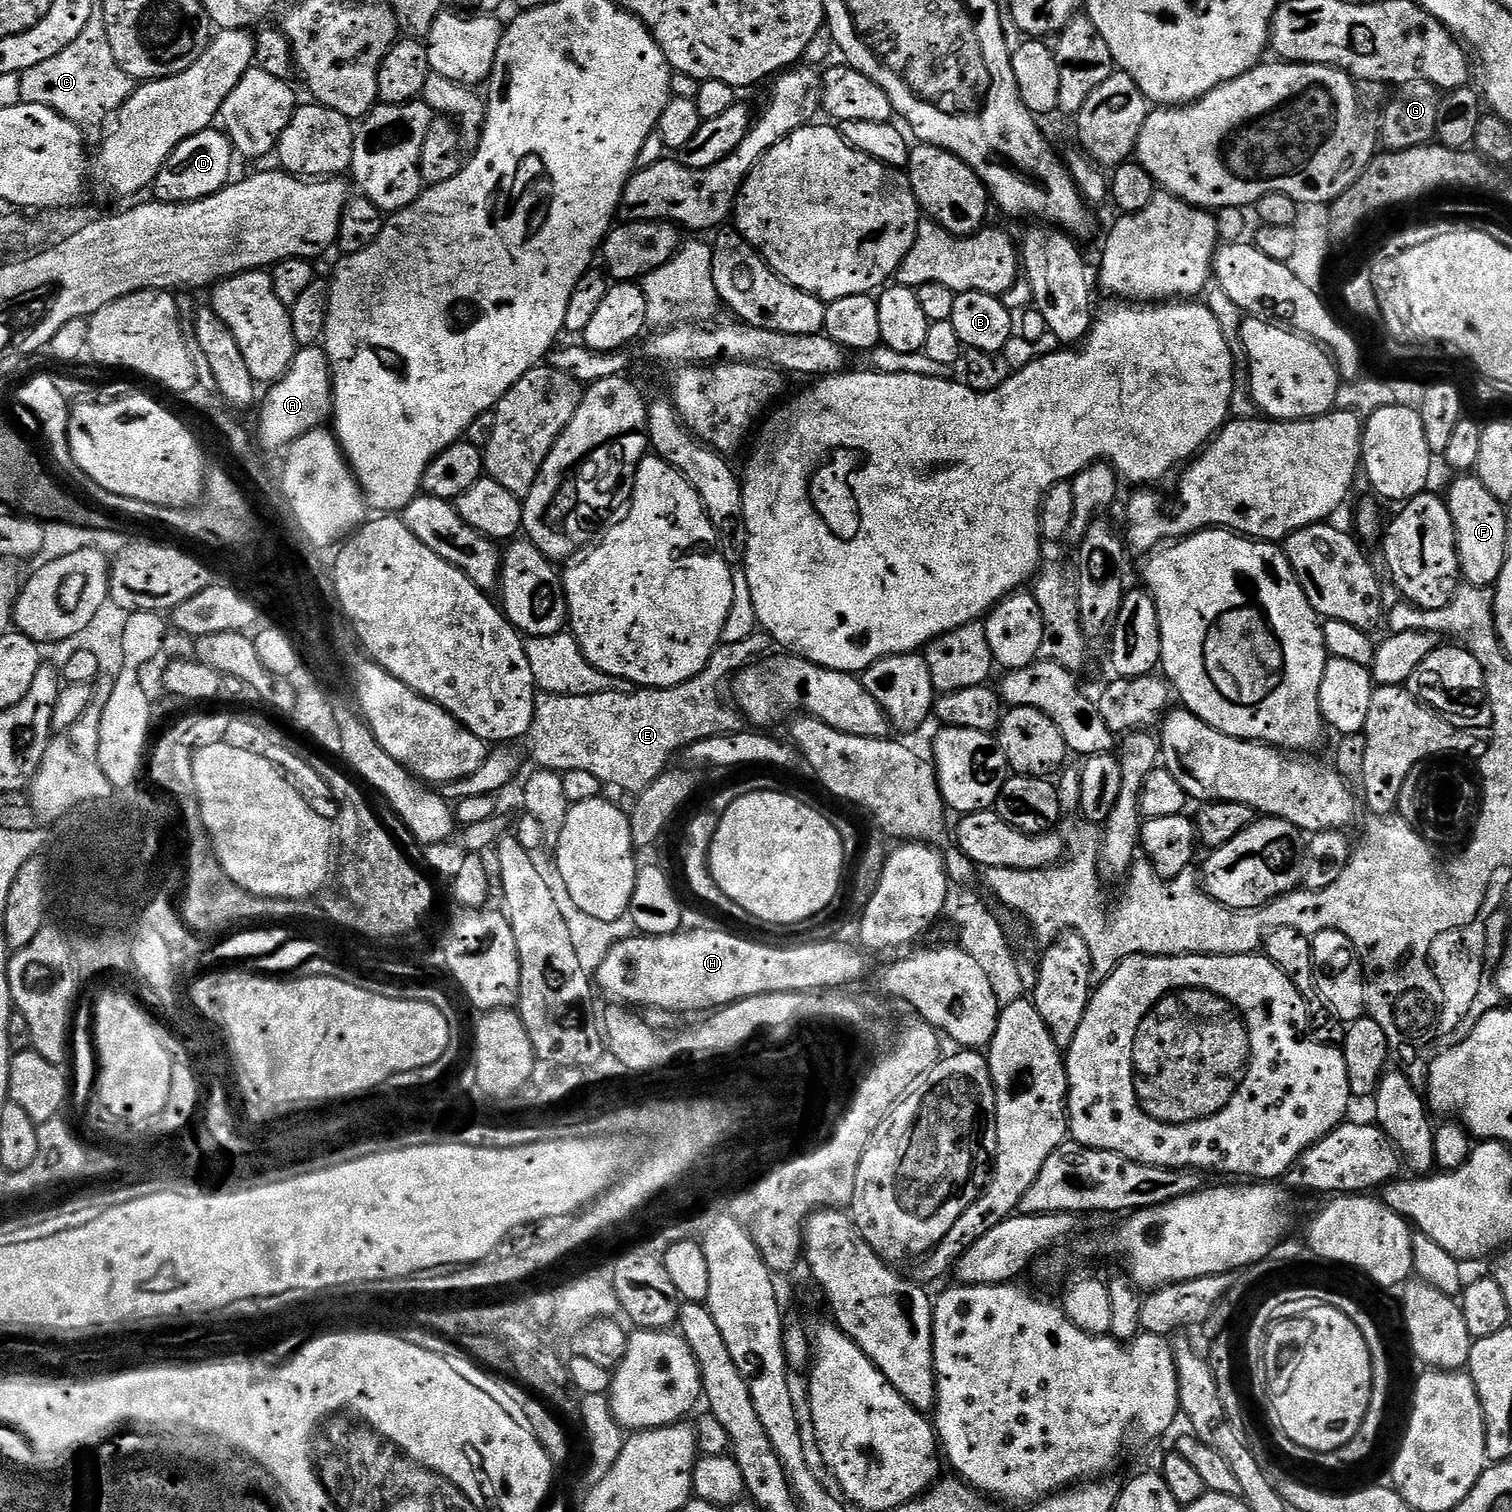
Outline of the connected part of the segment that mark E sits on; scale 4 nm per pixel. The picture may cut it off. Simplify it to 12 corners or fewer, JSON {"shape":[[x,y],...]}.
{"shape":[[774,641],[716,647],[673,688],[537,695],[535,767],[639,794],[675,752],[745,731],[737,672]]}

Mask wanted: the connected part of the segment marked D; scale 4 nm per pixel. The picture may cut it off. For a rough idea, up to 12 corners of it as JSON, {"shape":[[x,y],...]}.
{"shape":[[215,127],[186,138],[151,191],[166,204],[220,192],[234,169]]}

